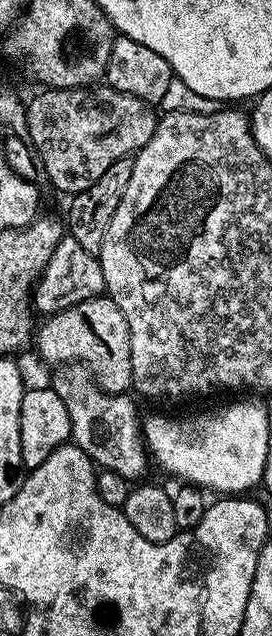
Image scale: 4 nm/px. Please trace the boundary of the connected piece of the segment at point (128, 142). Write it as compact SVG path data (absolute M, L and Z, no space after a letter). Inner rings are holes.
M108 85L54 87L38 92L25 109L27 139L37 150L46 177L69 197L94 185L115 161L136 156L157 128L159 115L150 104Z

